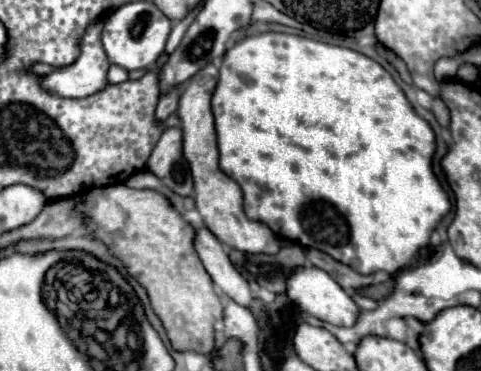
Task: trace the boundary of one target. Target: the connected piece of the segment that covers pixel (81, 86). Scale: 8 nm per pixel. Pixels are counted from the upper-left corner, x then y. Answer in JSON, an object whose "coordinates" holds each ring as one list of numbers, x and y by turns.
{"coordinates":[[95,20,85,36,83,36,83,46,81,46,81,56,71,64,71,66,65,66,61,70,55,70,47,76,43,76,43,86,49,90,49,92,55,92,63,98,85,98,85,96,91,96,99,90,103,90,109,82,107,82,107,70,109,70,109,62,107,62,107,54,103,50,103,44,101,44,101,28,103,28,103,20]]}

